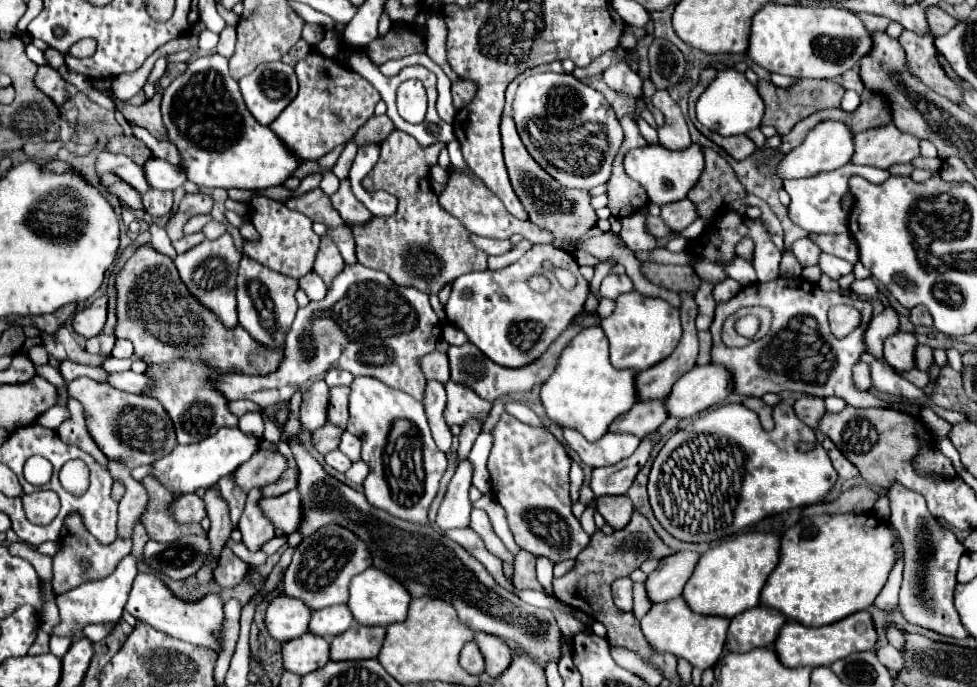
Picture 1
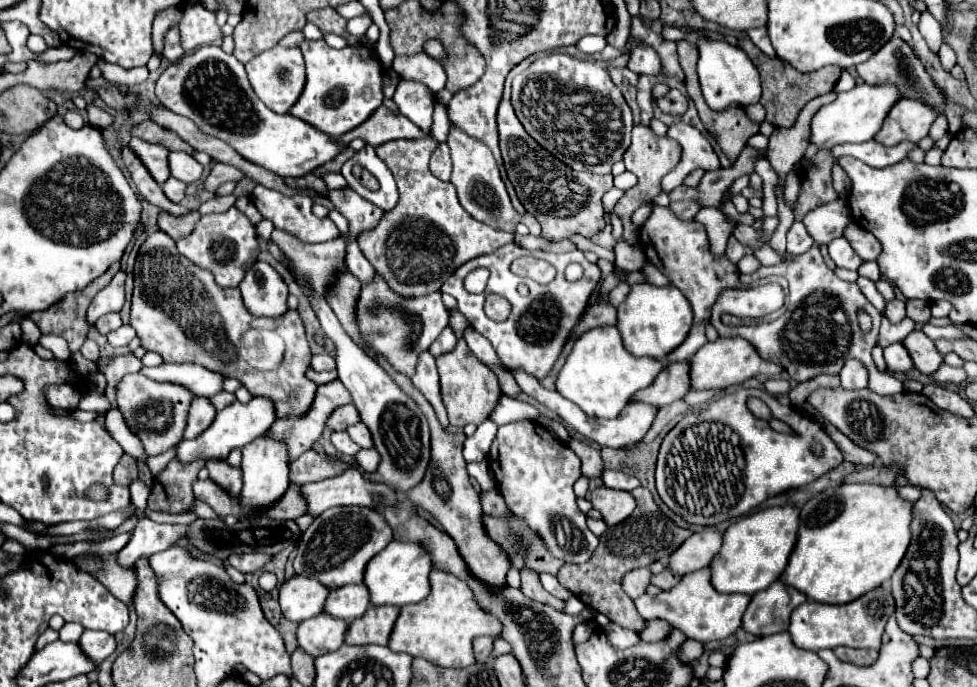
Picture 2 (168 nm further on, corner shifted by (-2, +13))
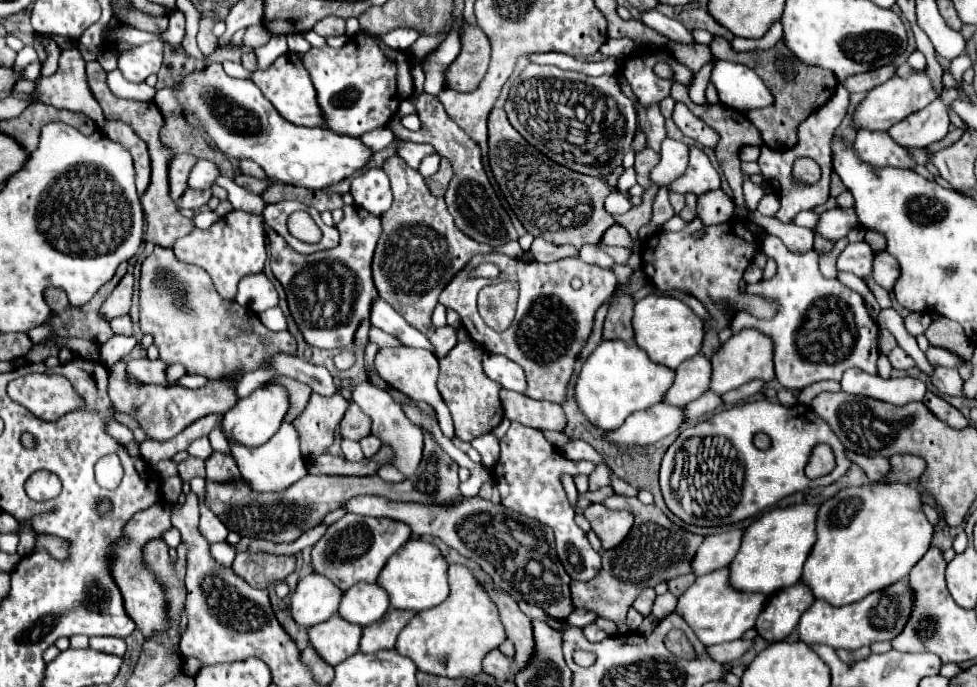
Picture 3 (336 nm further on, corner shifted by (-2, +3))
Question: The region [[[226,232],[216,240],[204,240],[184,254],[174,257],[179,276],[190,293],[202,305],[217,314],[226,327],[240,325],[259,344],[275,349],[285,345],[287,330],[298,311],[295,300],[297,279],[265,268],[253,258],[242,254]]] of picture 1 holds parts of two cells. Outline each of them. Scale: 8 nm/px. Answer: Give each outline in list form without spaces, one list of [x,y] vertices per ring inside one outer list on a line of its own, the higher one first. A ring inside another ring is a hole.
[[[226,232],[216,240],[204,240],[184,254],[174,257],[173,262],[179,276],[190,293],[198,298],[202,305],[217,314],[226,327],[238,325],[237,314],[237,276],[242,252],[234,246],[232,236]]]
[[[244,254],[239,264],[236,293],[238,323],[250,336],[269,349],[285,345],[287,330],[299,309],[295,300],[297,279],[265,268]]]

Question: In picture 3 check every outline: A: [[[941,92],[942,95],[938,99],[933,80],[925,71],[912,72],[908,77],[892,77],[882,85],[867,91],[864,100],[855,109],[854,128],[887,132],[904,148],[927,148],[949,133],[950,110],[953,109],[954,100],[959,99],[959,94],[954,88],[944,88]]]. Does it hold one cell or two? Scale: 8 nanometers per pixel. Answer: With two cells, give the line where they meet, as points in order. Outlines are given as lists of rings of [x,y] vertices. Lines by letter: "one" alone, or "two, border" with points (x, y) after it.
A: two, border (936, 97), (919, 110), (894, 123), (886, 131)

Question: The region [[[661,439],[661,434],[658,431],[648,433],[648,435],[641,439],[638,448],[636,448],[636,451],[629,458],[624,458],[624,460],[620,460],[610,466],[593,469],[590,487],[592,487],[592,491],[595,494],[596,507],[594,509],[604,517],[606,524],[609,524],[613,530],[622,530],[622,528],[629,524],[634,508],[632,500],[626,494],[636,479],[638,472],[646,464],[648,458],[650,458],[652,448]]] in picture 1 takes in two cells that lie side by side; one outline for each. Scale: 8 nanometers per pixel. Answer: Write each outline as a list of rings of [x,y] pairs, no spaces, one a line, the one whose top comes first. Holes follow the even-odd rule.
[[[658,431],[648,433],[641,439],[638,448],[629,458],[624,458],[610,466],[593,469],[590,487],[595,497],[626,495],[638,472],[650,458],[652,448],[661,439]]]
[[[628,495],[595,497],[595,502],[595,511],[613,530],[622,530],[629,524],[634,508]]]

